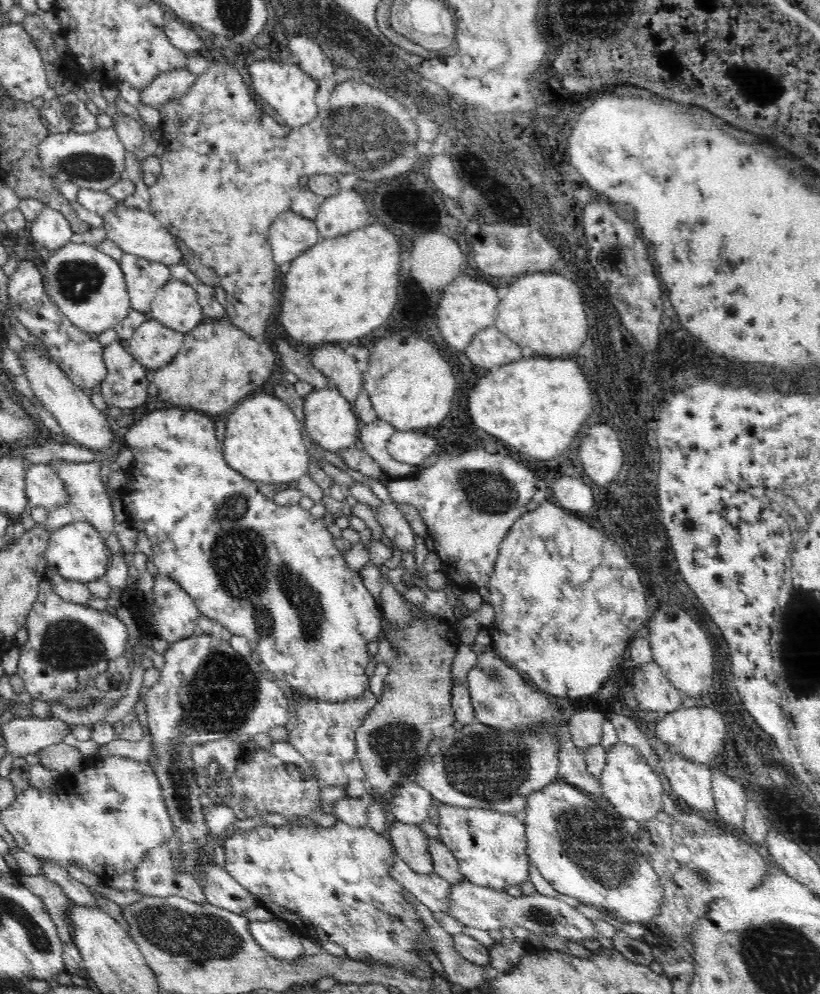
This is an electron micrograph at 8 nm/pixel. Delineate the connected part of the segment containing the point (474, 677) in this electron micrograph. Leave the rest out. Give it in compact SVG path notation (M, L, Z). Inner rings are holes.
M491 647L478 654L477 662L467 674L467 685L470 691L474 722L499 730L532 730L544 718L556 714L556 700L541 691L525 675L516 669L506 666Z

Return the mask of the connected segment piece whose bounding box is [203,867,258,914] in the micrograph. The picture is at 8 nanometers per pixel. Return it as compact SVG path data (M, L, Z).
M215 867L203 876L205 898L212 904L238 914L246 914L258 904L258 900L228 872Z

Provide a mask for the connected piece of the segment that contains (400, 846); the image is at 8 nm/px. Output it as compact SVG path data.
M398 820L389 825L388 835L402 859L419 874L433 872L434 861L430 852L430 836L421 824L406 824Z

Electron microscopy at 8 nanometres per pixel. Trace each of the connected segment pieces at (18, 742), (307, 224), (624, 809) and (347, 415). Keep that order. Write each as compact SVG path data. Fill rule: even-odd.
M49 714L44 718L14 717L9 722L2 723L1 731L7 750L13 756L26 756L40 753L43 748L62 742L64 737L72 733L72 725Z
M292 210L284 212L275 220L268 237L274 260L279 265L296 260L302 252L322 239L315 219L302 217Z
M620 741L611 746L600 782L604 791L606 791L606 798L619 812L620 816L624 816L624 819L634 819L639 823L651 821L656 818L656 814L663 810L664 786L662 786L662 780L654 769L655 766L652 766L640 754L636 746L630 746Z
M338 387L314 389L312 394L304 398L303 413L305 414L305 428L309 436L324 452L340 455L346 450L356 448L356 443L361 442L360 417L353 409L352 403L340 393Z

